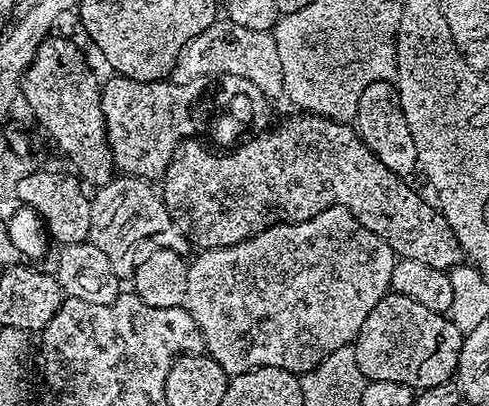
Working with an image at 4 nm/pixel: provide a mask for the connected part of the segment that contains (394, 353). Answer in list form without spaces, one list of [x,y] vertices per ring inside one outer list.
[[[385,295],[367,313],[363,329],[359,329],[354,357],[369,381],[395,381],[414,389],[443,385],[456,376],[463,332],[453,324],[448,314],[427,309],[411,297]]]

